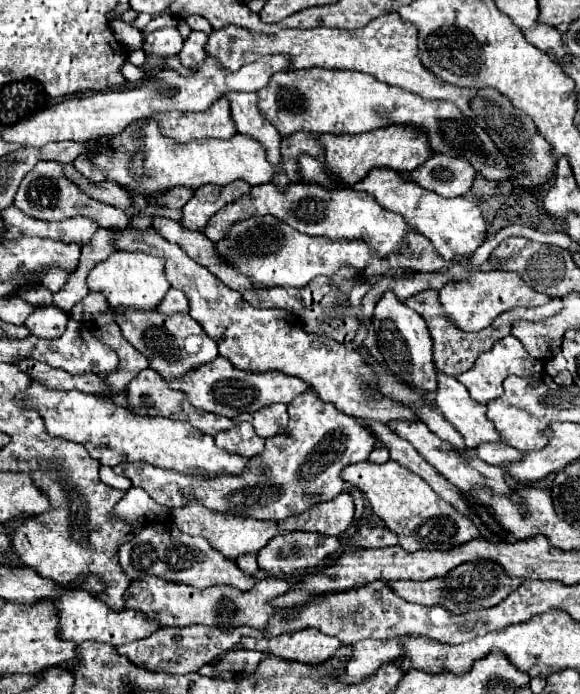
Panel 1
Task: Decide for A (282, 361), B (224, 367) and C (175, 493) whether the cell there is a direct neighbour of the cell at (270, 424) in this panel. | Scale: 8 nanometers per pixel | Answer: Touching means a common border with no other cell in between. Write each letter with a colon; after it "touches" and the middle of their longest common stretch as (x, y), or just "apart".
A: apart
B: touches (261, 408)
C: touches (286, 426)

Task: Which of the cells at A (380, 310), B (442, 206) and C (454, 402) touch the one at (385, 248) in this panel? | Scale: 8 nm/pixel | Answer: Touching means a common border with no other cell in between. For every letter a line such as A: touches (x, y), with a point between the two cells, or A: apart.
A: apart
B: touches (382, 206)
C: apart

